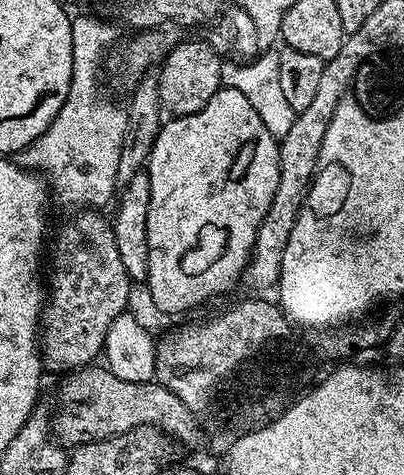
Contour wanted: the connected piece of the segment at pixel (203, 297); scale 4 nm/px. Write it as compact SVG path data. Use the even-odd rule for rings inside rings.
M219 87L212 101L204 105L204 109L187 115L175 115L163 122L152 145L150 161L144 168L146 174L150 176L152 185L152 201L148 209L148 277L144 287L145 290L150 290L150 299L154 302L156 310L163 311L166 315L182 315L185 311L208 302L213 295L224 294L237 279L239 282L243 278L246 265L250 262L256 233L268 213L268 205L272 205L272 197L276 197L276 185L280 185L278 144L279 140L275 135L264 129L264 121L260 121L260 116L256 114L256 109L252 109L252 104L244 97L244 93L239 93L231 87Z

